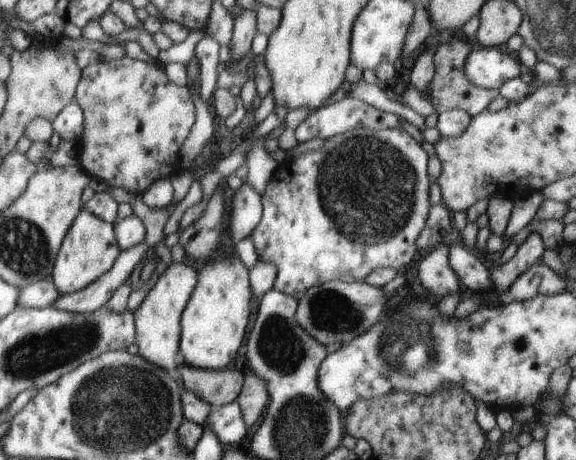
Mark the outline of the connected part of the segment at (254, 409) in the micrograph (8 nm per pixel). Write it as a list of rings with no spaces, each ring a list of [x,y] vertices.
[[[248,369],[243,373],[245,373],[246,380],[244,380],[244,386],[237,398],[237,402],[240,410],[242,410],[244,424],[246,424],[248,429],[258,422],[260,416],[263,416],[269,398],[266,384],[264,384],[262,378],[258,378],[256,372]]]

